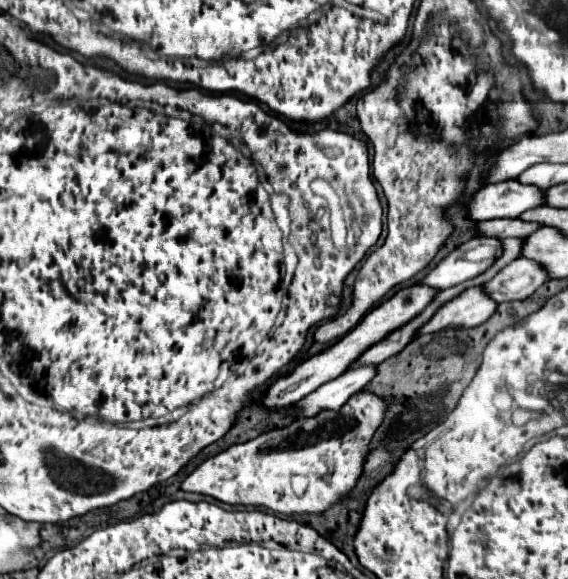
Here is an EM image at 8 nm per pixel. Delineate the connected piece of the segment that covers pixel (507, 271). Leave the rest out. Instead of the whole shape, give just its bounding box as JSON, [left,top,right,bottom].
[484,258,548,304]

